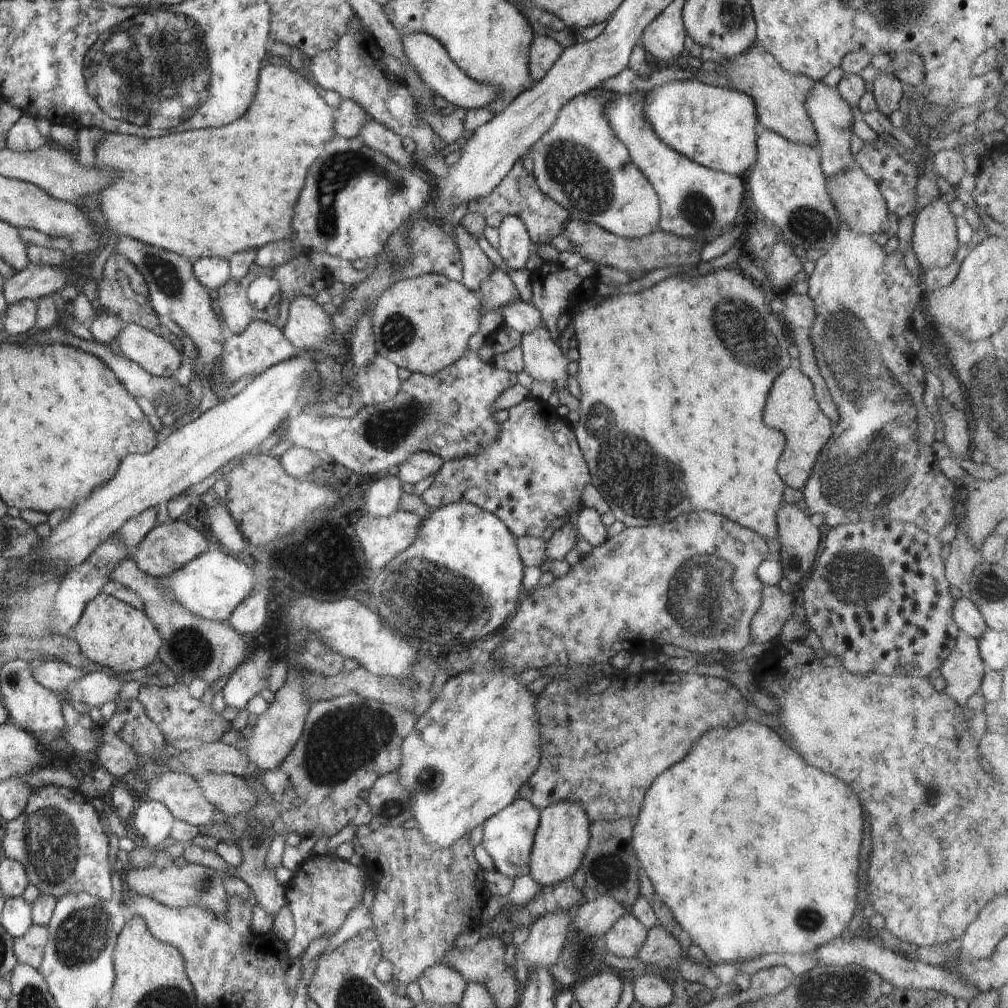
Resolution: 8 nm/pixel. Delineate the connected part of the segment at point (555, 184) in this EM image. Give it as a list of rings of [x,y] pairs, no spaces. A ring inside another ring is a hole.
[[[586,92],[566,102],[554,126],[526,157],[532,158],[533,175],[540,190],[565,208],[570,220],[597,224],[620,237],[642,238],[659,228],[659,198],[608,124],[608,101]]]

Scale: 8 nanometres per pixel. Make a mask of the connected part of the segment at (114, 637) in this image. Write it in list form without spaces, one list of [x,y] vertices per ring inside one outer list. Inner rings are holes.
[[[103,592],[87,603],[72,636],[88,660],[122,673],[152,664],[162,646],[162,638],[145,612]]]

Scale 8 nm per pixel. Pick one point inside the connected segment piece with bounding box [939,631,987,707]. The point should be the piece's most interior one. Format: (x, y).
(963, 670)

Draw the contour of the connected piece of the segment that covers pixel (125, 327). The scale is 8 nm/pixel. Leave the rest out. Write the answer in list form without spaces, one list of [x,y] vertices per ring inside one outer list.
[[[123,324],[117,341],[121,354],[137,362],[152,376],[172,378],[180,368],[183,352],[157,332],[138,325]]]

